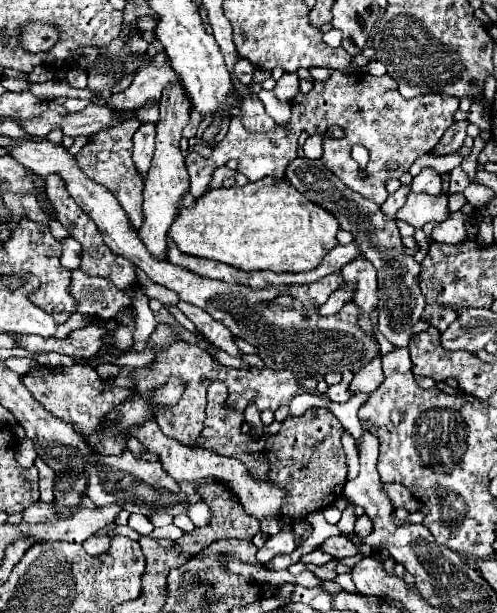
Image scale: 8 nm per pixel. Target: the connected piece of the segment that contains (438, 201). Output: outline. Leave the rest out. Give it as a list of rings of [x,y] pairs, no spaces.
[[[444,185],[440,195],[432,197],[432,195],[416,195],[410,193],[406,205],[396,213],[398,219],[410,223],[412,227],[424,227],[426,223],[442,223],[450,217],[450,209],[448,209],[448,187]]]

